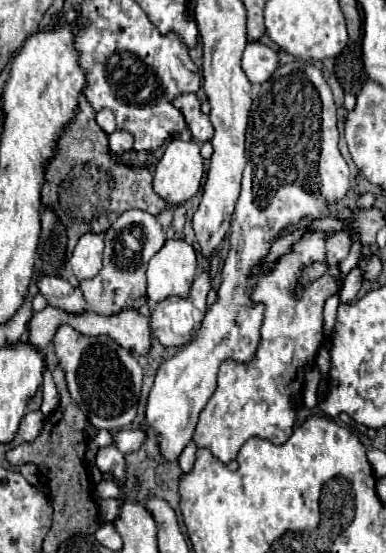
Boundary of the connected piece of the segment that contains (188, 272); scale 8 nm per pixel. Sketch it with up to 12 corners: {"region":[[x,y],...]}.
{"region":[[168,239],[148,263],[150,303],[188,297],[194,247]]}

